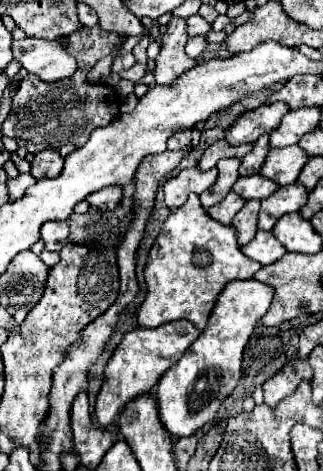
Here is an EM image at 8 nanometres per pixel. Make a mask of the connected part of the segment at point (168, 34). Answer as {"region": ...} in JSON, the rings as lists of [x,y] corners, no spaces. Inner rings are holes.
{"region":[[[173,16],[163,34],[163,48],[155,66],[157,84],[173,82],[177,76],[181,76],[185,70],[189,70],[195,64],[195,60],[191,60],[183,50],[187,40],[189,40],[189,34],[187,34],[185,18]]]}

